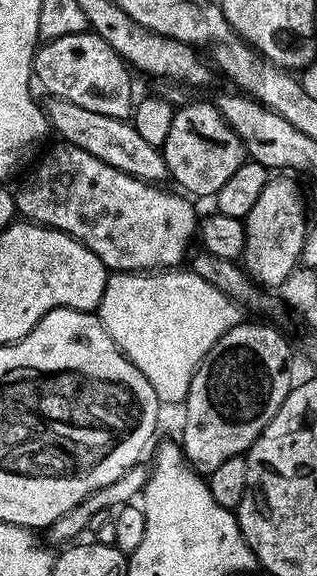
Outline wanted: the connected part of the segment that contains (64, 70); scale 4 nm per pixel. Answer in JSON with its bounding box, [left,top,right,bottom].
[32,32,134,119]

